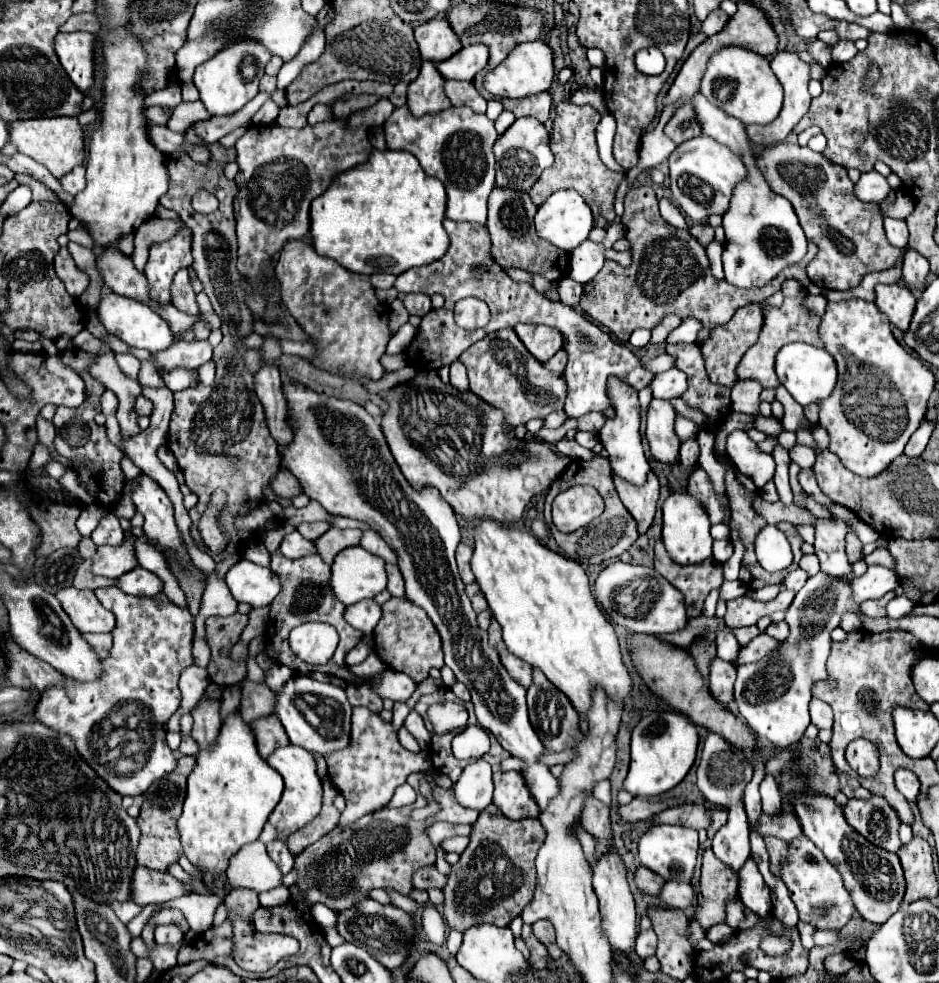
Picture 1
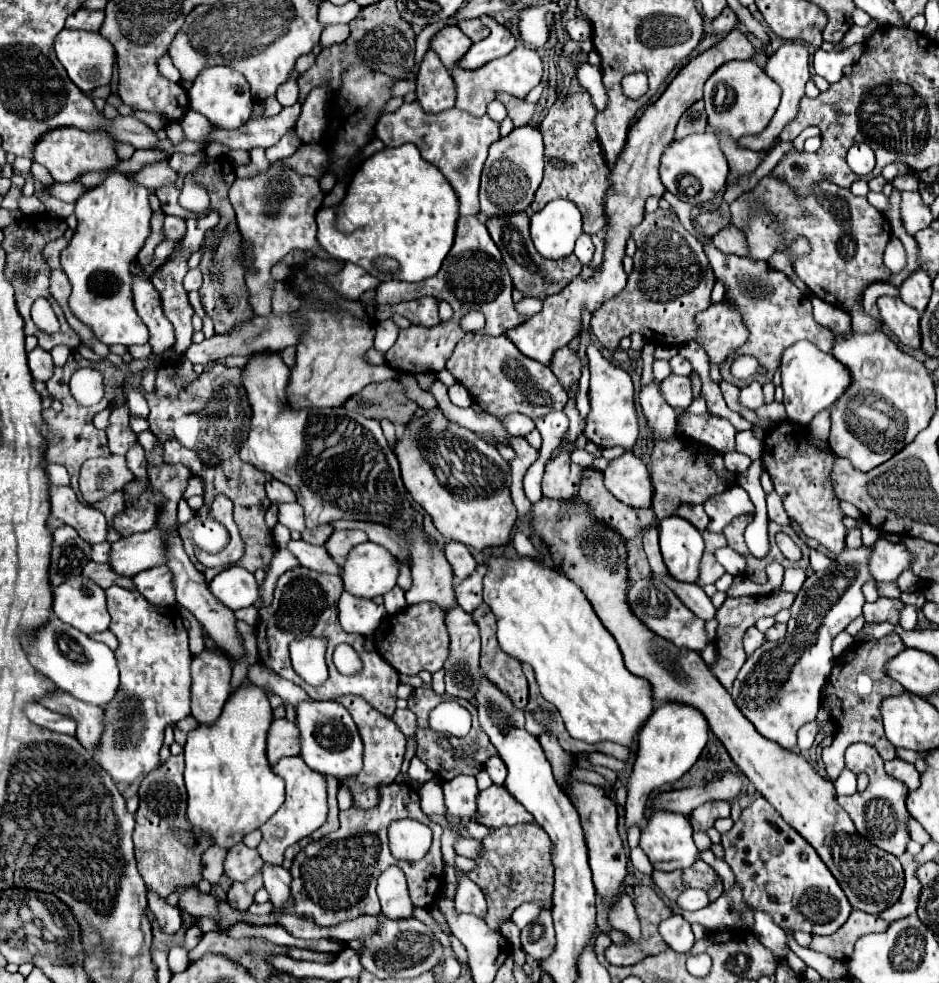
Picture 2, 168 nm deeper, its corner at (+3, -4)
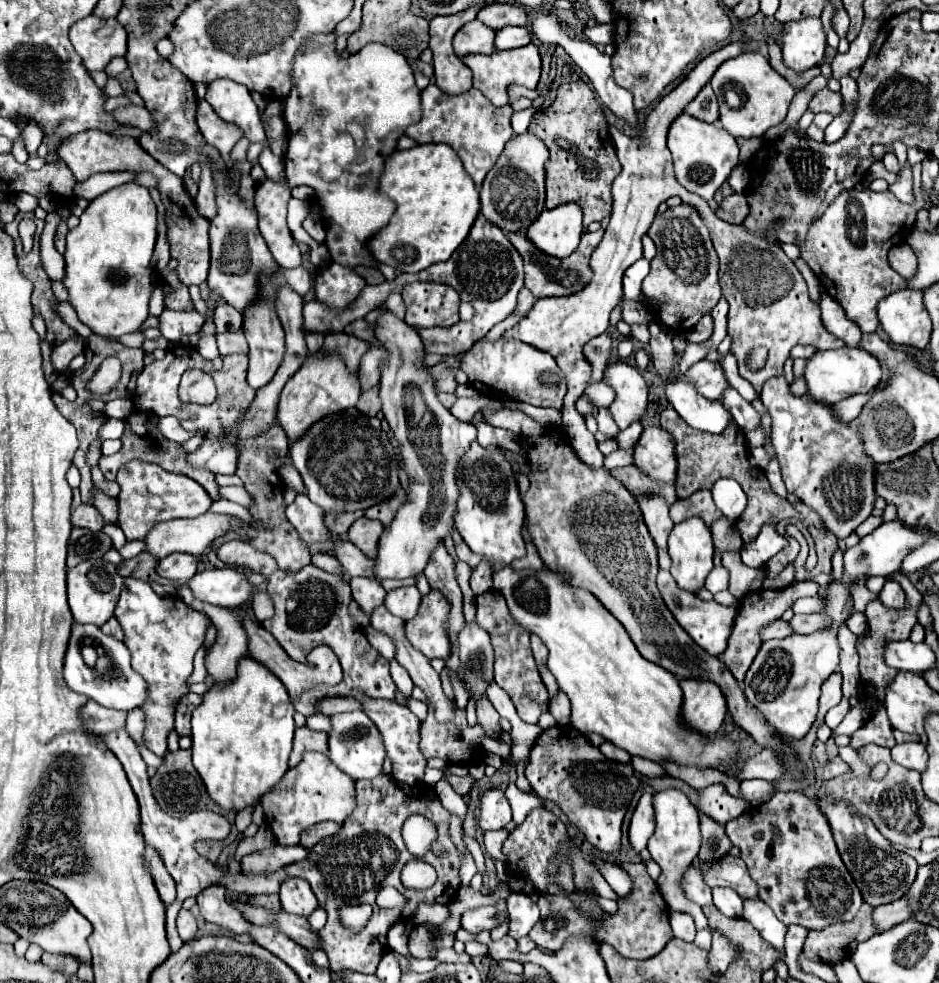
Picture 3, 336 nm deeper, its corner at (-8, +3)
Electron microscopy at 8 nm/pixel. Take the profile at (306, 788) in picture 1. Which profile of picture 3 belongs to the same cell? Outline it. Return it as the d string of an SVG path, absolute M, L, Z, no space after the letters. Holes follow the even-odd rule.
M306 751L302 755L302 761L294 767L288 769L286 775L282 777L282 783L278 783L278 787L274 787L274 791L270 791L270 795L262 797L264 807L264 815L266 815L266 823L272 829L276 841L280 845L298 845L300 841L300 833L320 821L336 821L336 823L344 823L344 819L352 813L354 809L354 779L350 779L346 773L338 771L338 767L334 767L334 763L330 763L330 759L324 753L310 753Z

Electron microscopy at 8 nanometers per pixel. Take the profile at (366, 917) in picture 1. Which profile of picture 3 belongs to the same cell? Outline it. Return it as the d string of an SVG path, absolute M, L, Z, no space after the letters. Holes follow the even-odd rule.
M450 915L442 925L418 925L408 935L410 955L416 959L428 959L440 947L452 947L456 931L460 929L460 915Z

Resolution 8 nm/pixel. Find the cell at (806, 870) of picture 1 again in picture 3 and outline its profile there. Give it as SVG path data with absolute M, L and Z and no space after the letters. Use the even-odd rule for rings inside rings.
M780 791L770 801L744 811L740 817L726 823L726 835L730 837L732 845L740 849L740 857L744 859L750 877L758 885L758 897L772 907L774 915L784 925L824 929L832 923L852 921L864 903L858 887L852 881L852 875L838 855L826 817L818 811L816 801L806 797L802 791Z

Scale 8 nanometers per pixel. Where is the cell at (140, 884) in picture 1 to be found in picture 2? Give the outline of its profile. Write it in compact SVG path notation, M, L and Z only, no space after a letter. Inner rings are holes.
M189 888L181 894L179 908L189 912L191 916L207 916L213 920L221 918L217 898L213 894L201 894L197 888Z

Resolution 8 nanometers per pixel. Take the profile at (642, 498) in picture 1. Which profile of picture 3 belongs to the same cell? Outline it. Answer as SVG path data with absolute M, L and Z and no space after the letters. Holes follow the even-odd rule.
M660 427L644 429L634 447L634 465L656 483L674 483L676 459L670 435Z

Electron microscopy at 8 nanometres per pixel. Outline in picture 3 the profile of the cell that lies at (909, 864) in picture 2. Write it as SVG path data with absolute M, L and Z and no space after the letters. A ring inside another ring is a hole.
M904 895L902 899L898 899L894 903L888 903L888 905L874 909L874 925L878 931L890 929L890 927L894 927L910 917L912 917L912 909L910 909L908 895Z

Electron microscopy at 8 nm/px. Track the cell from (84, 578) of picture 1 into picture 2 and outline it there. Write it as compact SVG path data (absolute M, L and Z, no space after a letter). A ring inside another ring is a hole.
M89 562L89 564L85 566L83 574L89 576L91 580L95 580L101 588L109 588L109 586L113 586L113 584L119 584L119 586L123 586L123 588L135 590L132 578L115 574L115 570L111 570L109 564Z

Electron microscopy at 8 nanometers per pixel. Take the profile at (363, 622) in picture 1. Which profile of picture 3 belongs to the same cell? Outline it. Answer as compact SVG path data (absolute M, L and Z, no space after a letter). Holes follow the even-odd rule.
M354 577L354 579L350 579L350 587L352 587L354 601L362 609L362 613L366 613L366 615L372 615L372 611L384 603L386 591L382 589L378 579Z

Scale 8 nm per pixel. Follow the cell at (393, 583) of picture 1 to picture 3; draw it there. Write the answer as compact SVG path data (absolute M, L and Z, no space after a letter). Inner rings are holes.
M414 585L412 587L398 587L386 595L384 605L392 615L406 621L406 619L412 619L416 615L420 599L422 599L422 595Z

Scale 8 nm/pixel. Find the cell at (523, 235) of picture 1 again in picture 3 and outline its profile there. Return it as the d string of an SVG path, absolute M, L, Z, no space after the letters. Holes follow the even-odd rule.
M604 229L596 231L596 233L584 233L582 235L582 241L578 245L578 249L570 255L570 261L558 261L558 257L552 257L552 255L546 255L542 253L528 237L524 231L516 231L516 233L506 233L508 235L508 241L518 249L518 253L522 255L524 259L524 271L526 271L526 287L532 291L532 295L536 299L540 297L560 297L560 295L572 295L576 291L580 291L588 281L590 281L590 255L592 251L598 247L602 235L604 235Z

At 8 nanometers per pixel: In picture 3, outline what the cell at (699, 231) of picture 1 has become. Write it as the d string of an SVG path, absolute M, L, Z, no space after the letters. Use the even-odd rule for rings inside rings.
M738 193L724 197L716 211L716 217L720 217L726 223L734 223L734 225L740 225L746 219L746 215L748 215L746 195L738 195Z

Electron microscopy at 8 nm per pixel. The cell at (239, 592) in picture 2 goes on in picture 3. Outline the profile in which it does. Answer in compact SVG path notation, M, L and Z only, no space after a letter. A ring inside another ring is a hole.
M234 567L206 569L196 573L188 585L200 601L228 609L248 603L254 593L254 587L250 585L244 571Z

